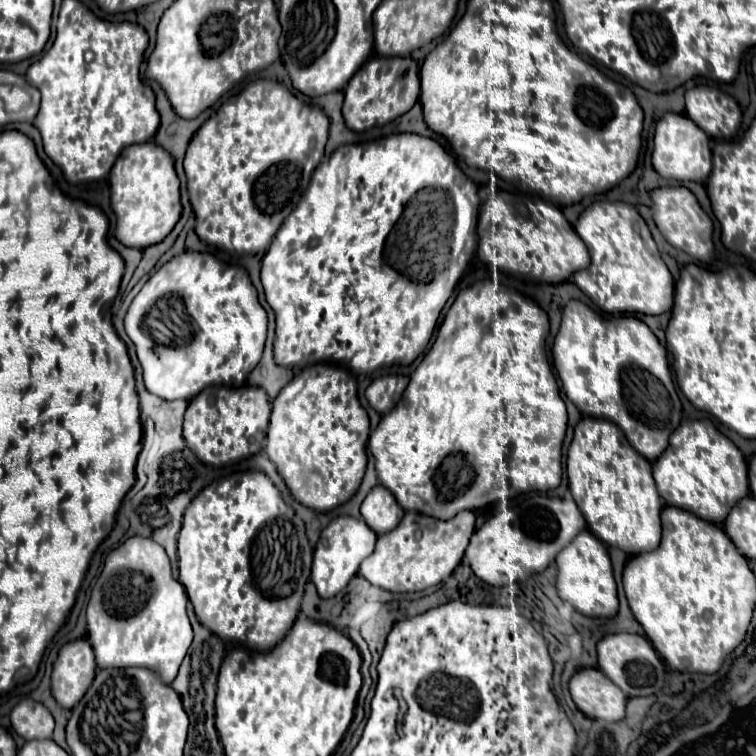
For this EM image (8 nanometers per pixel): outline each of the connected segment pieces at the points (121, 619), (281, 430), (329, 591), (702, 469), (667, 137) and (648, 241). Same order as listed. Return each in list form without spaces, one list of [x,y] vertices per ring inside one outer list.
[[[131,537],[109,553],[87,605],[87,633],[99,669],[145,667],[153,669],[167,685],[173,683],[179,665],[193,641],[193,629],[187,617],[185,589],[179,581],[173,579],[169,557],[161,545],[145,537]]]
[[[321,363],[305,367],[275,397],[265,439],[265,453],[277,465],[277,471],[283,477],[287,489],[301,505],[317,513],[329,513],[331,509],[347,503],[357,493],[367,467],[367,439],[369,417],[357,399],[355,377],[345,367]]]
[[[353,517],[333,519],[329,527],[321,531],[319,543],[313,553],[311,581],[315,583],[319,597],[331,599],[339,591],[343,591],[347,583],[357,575],[361,561],[375,551],[375,541],[377,541],[377,533],[373,533],[373,529],[369,529],[363,519],[353,519]]]
[[[683,421],[673,431],[669,449],[653,463],[653,477],[665,505],[689,511],[713,525],[721,525],[729,511],[749,495],[745,457],[711,421]]]
[[[667,113],[659,123],[655,131],[655,149],[653,149],[653,169],[663,177],[663,179],[673,179],[679,183],[695,181],[695,183],[705,183],[709,173],[711,173],[711,145],[709,137],[689,121],[685,115],[677,113]]]
[[[595,201],[579,215],[575,231],[589,249],[591,265],[575,273],[573,283],[601,311],[663,315],[673,309],[673,277],[661,259],[647,223],[633,205],[621,201]]]

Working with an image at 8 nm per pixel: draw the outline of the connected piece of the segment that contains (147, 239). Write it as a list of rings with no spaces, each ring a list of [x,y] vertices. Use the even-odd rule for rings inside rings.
[[[139,143],[123,149],[109,173],[111,207],[117,217],[115,237],[125,247],[147,249],[161,243],[181,217],[179,177],[175,173],[173,157],[155,143]]]

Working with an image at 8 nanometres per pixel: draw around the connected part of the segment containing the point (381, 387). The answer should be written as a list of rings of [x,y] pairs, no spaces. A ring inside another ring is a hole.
[[[385,375],[385,377],[375,379],[367,387],[365,397],[367,397],[369,405],[379,415],[385,415],[385,413],[389,413],[399,403],[399,399],[401,399],[407,383],[409,383],[409,379],[403,377],[403,375]]]

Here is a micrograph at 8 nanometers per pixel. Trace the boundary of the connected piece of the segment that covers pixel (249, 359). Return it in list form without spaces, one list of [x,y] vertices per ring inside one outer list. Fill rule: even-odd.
[[[185,251],[167,265],[153,271],[125,315],[125,331],[135,343],[143,379],[149,393],[175,401],[189,401],[209,385],[241,387],[247,375],[261,361],[267,337],[267,313],[257,299],[257,291],[245,269],[227,271],[209,253]]]

